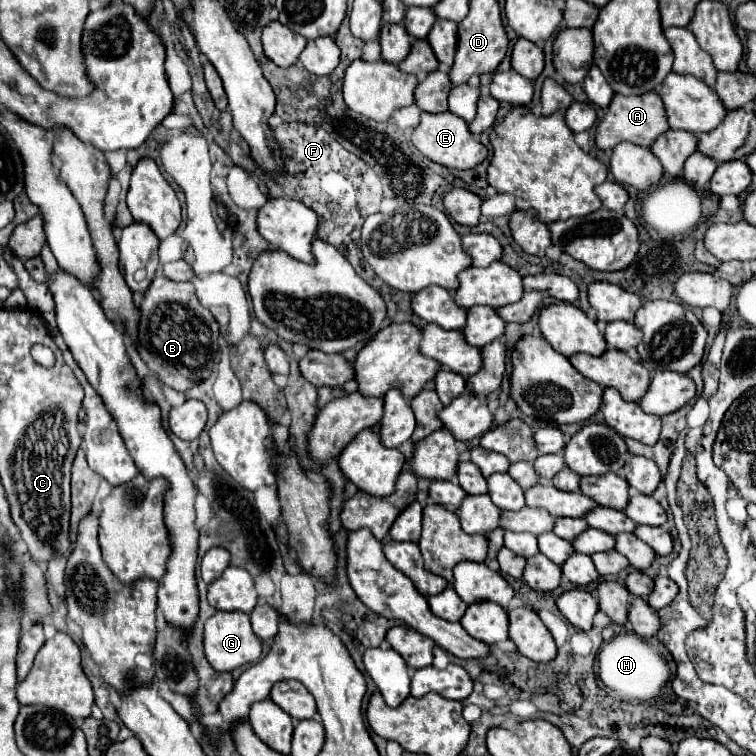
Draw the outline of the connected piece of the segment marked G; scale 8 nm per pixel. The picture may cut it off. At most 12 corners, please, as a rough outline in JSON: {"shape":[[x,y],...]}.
{"shape":[[216,612],[204,652],[218,672],[258,662],[262,642],[246,612]]}

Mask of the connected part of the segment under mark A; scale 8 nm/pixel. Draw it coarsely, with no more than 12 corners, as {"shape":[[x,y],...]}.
{"shape":[[656,92],[616,94],[596,146],[650,146],[668,130]]}

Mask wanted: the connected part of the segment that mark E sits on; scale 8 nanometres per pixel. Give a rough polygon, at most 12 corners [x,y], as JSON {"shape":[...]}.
{"shape":[[422,112],[412,144],[446,168],[474,168],[488,150],[450,112]]}

